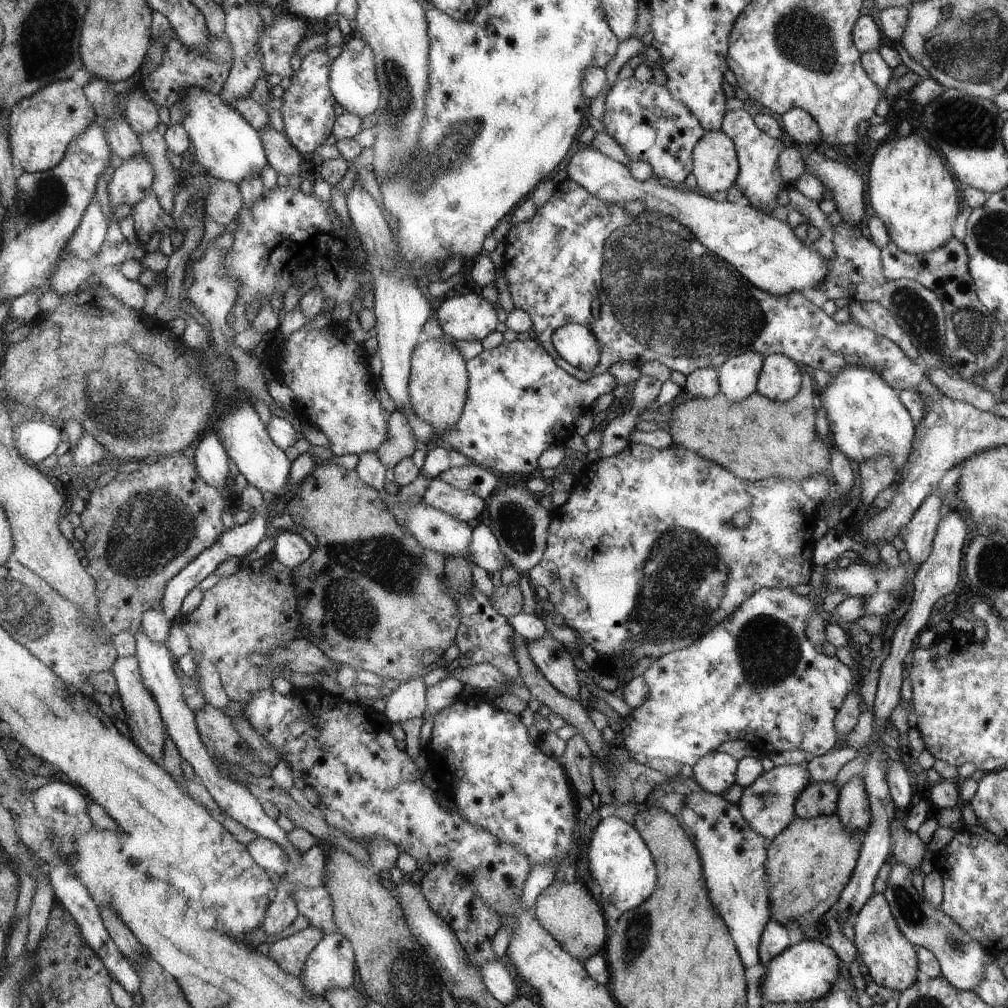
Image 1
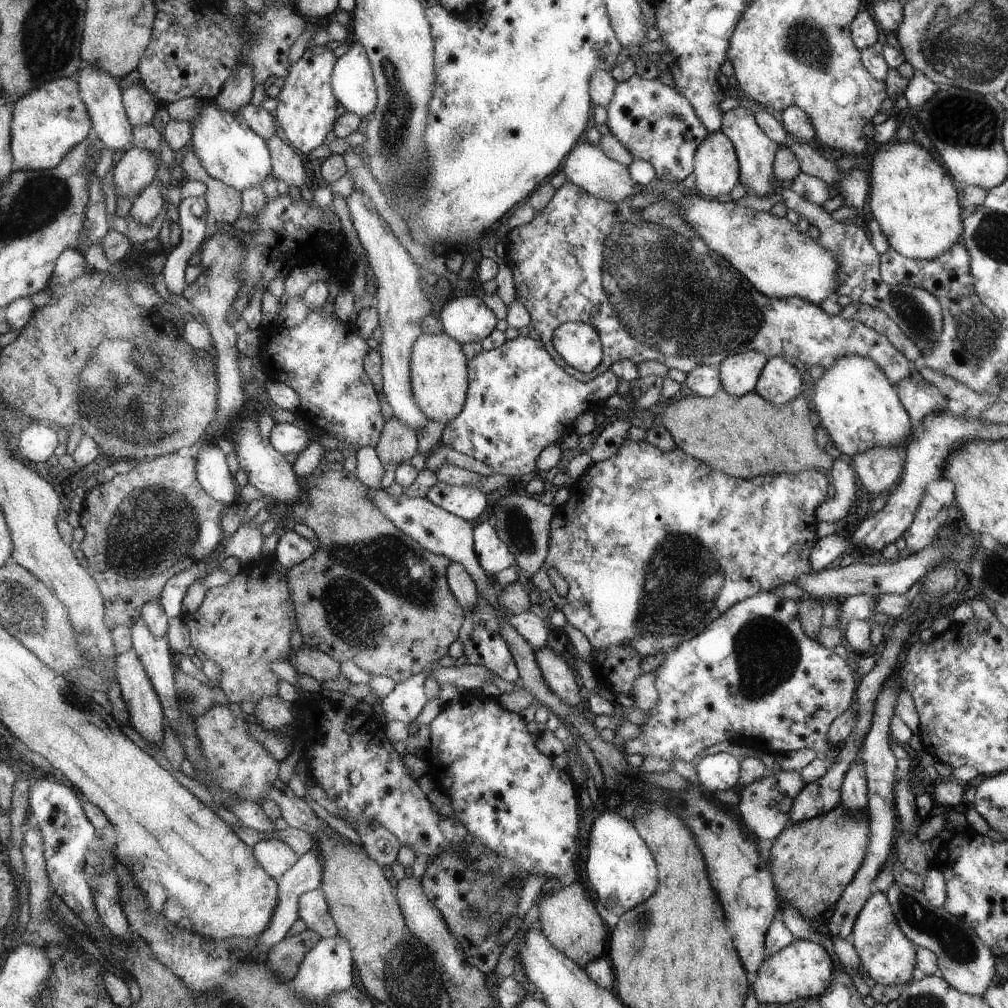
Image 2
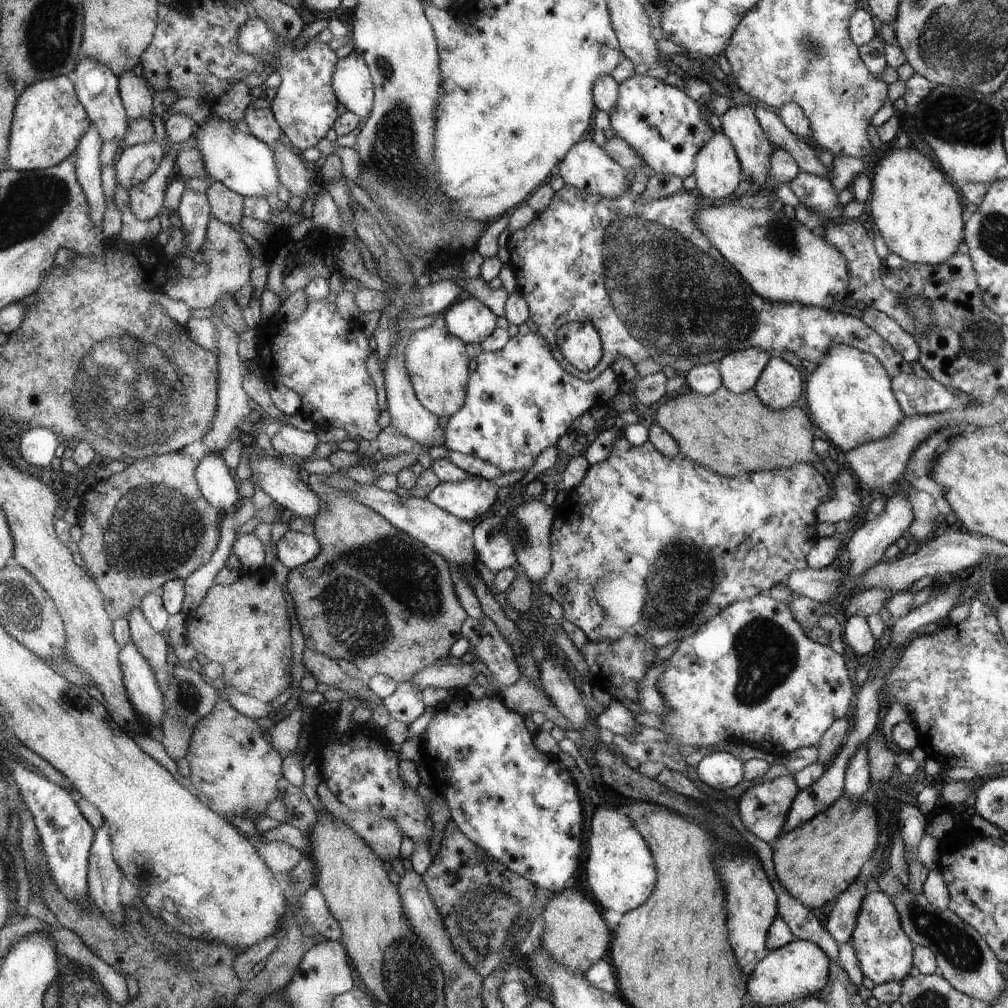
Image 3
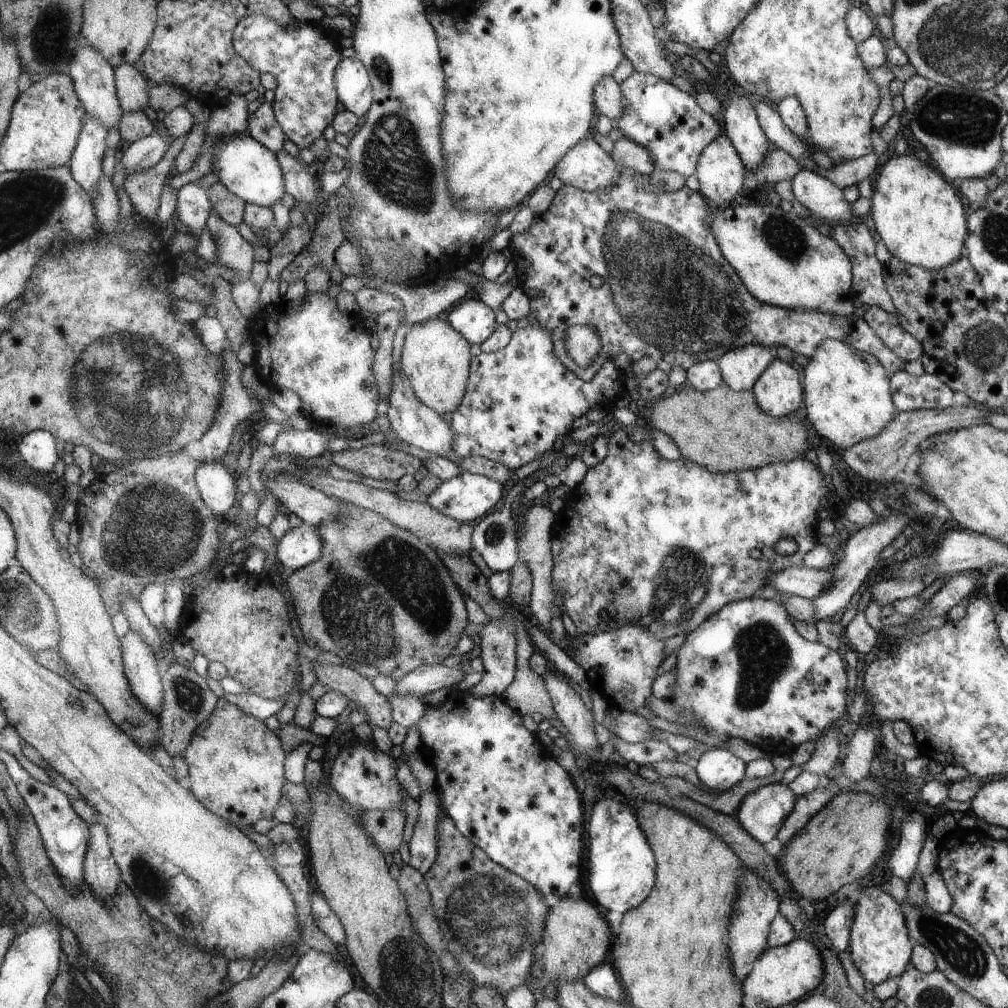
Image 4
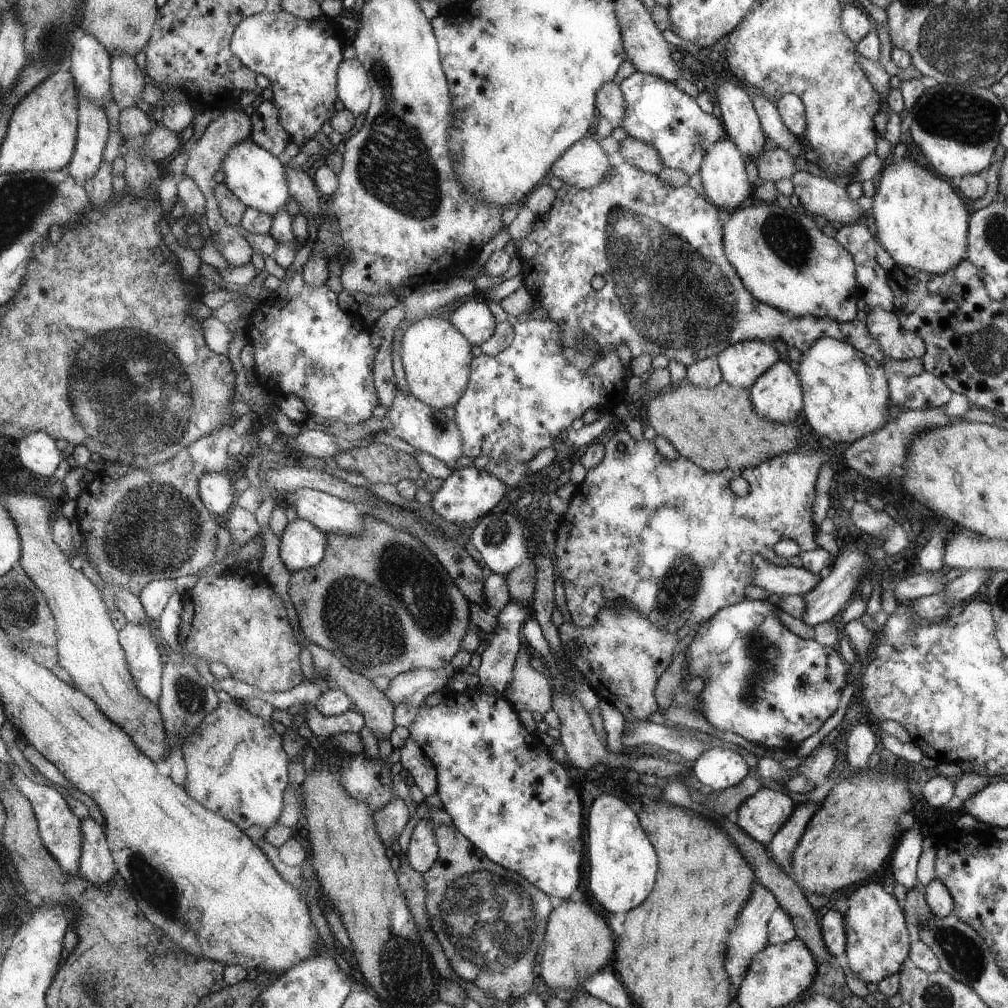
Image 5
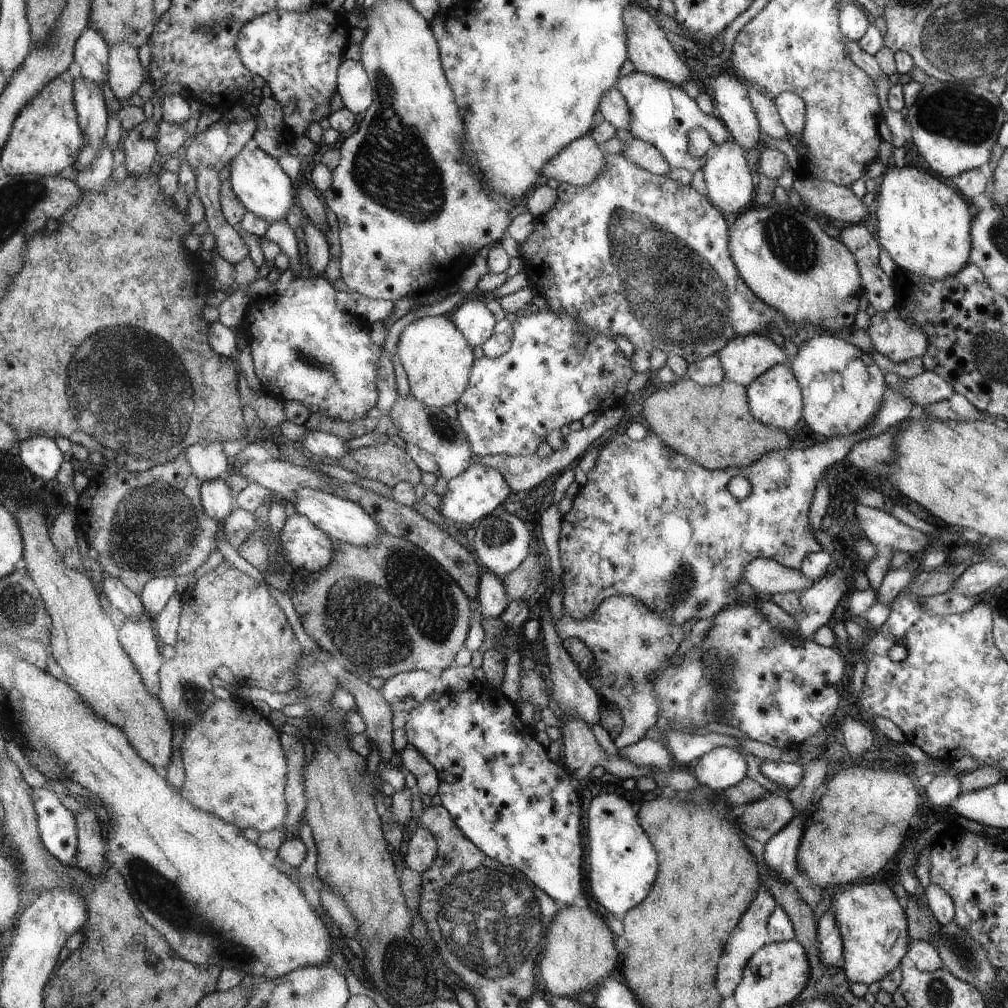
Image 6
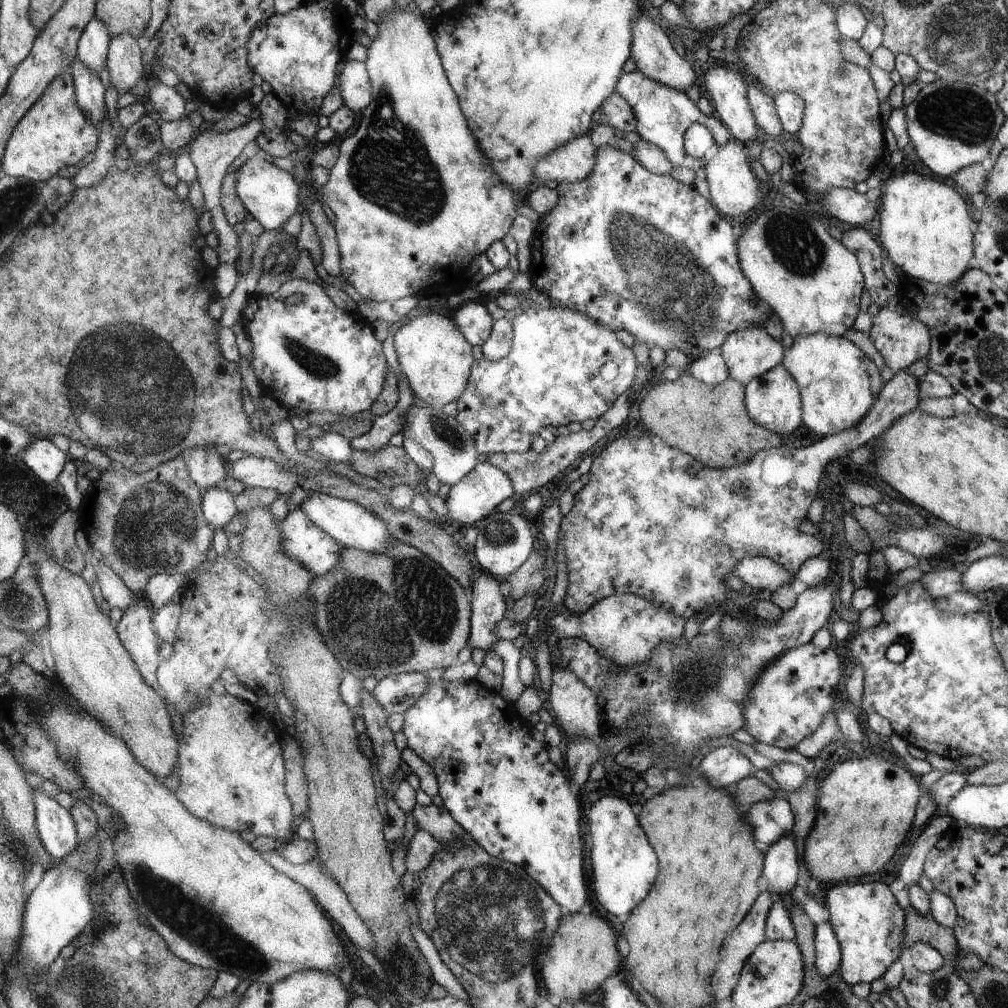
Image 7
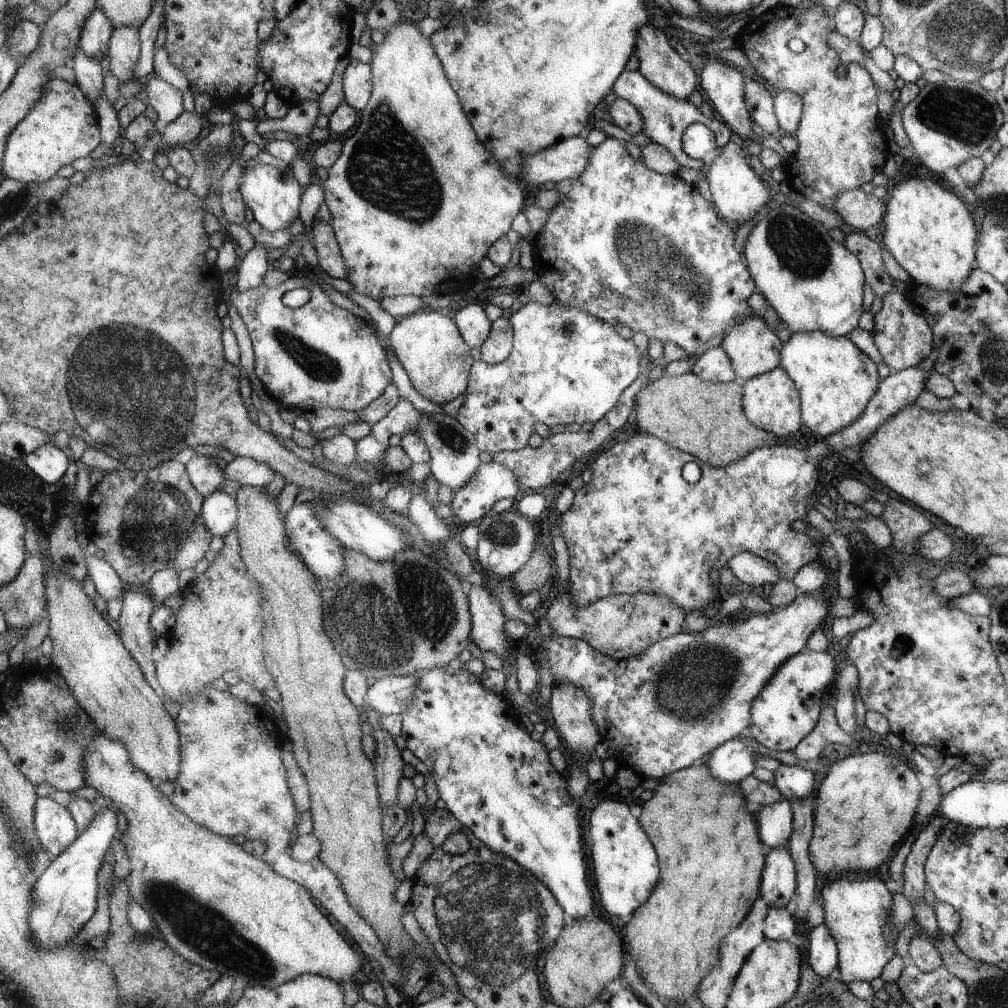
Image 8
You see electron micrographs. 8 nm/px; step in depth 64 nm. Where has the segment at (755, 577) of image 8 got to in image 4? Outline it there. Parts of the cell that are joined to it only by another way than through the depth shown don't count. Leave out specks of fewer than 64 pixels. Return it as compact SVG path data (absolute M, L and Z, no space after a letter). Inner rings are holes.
M832 565L826 570L814 570L806 566L792 567L778 573L769 586L776 588L784 595L796 595L816 600L830 586L832 574L834 574Z

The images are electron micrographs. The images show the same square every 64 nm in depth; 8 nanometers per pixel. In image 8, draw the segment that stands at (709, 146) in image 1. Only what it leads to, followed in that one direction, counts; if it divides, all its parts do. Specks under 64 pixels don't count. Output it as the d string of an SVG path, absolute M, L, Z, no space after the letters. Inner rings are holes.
M736 139L729 142L729 145L718 153L713 160L710 170L705 172L706 182L710 187L712 203L717 207L722 218L726 218L729 223L751 221L760 211L762 204L770 198L770 188L767 184L756 176L756 172L746 164L742 148L736 144Z

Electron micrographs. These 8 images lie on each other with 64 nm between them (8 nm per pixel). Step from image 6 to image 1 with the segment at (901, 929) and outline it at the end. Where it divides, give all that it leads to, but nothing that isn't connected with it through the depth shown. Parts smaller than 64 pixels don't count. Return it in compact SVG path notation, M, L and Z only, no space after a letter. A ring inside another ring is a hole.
M873 894L857 913L854 920L854 945L858 958L866 971L873 979L873 983L894 991L907 990L916 981L917 950L898 929L897 922L884 894Z

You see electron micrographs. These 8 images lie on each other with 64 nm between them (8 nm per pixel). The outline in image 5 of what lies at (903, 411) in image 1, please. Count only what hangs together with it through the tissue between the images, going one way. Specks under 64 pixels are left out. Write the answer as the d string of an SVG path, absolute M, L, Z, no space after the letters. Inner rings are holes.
M823 337L802 353L797 372L805 390L806 422L833 443L853 445L888 422L892 402L882 364L845 341Z

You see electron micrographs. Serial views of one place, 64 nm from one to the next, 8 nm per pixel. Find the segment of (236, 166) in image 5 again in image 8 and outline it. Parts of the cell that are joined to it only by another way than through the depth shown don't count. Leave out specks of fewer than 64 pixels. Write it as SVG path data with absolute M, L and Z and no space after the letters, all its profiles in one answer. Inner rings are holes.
M271 165L245 168L240 193L245 205L250 208L254 221L266 231L287 231L301 214L302 186L292 176L290 165L286 168L274 168Z

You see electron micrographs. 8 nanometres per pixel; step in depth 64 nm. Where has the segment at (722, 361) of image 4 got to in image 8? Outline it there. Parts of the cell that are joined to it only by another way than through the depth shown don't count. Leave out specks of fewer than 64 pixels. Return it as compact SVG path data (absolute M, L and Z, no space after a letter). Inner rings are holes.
M753 312L729 330L721 346L729 355L739 382L749 381L750 378L758 377L780 366L782 342L776 333L768 328L763 318Z

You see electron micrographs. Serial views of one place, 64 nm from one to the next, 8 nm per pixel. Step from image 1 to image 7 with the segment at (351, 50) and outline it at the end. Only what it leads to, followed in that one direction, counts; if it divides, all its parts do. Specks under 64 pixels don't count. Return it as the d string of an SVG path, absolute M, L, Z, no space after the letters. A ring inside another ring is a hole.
M348 60L340 78L340 94L344 105L354 113L363 112L373 102L372 80L365 62Z

